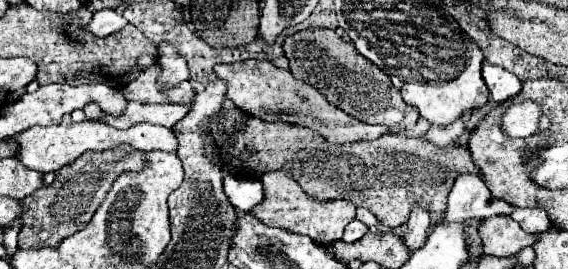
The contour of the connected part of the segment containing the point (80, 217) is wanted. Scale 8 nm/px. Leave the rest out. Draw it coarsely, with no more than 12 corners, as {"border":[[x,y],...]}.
{"border":[[126,143],[82,153],[24,199],[18,247],[56,247],[88,225],[118,175]]}

